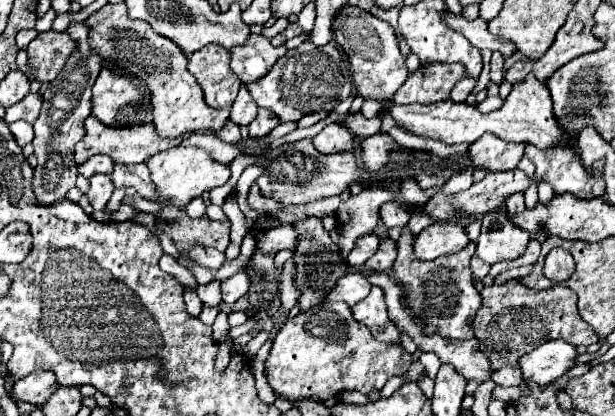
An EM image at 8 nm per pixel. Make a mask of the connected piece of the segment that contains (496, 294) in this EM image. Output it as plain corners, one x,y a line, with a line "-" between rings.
510,279
502,285
490,285
480,291
482,307
472,317
472,331
482,345
482,353
488,357
492,367
492,381
502,387
512,387
522,383
522,373
518,369
518,357
522,353
534,351
552,339
564,339
570,345
592,345
598,343
594,329
582,321
576,307
576,293
564,285
550,287
546,291
534,291
520,281

